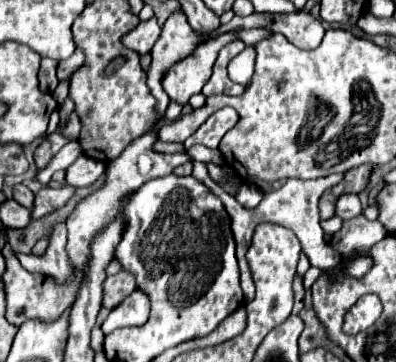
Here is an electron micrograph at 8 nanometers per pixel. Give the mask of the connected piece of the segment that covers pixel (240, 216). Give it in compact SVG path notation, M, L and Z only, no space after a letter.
M194 162L194 170L192 170L192 176L200 182L206 184L206 188L210 188L210 192L214 196L218 196L226 208L226 212L230 214L230 220L232 220L232 232L234 232L234 240L236 240L236 246L238 246L238 264L240 264L240 274L242 274L242 290L244 290L244 300L250 302L254 298L254 282L252 282L252 276L250 276L250 270L248 270L248 264L246 264L246 250L250 246L250 240L252 240L252 234L254 234L254 228L256 224L260 222L276 222L276 224L282 224L290 230L294 230L294 234L300 238L302 242L302 250L304 254L308 256L310 264L316 266L316 268L322 268L322 270L332 270L340 264L342 256L338 254L331 245L324 244L324 230L320 226L320 216L318 216L318 200L322 196L322 192L325 192L326 188L330 188L340 183L344 177L343 174L330 174L326 177L316 178L316 180L286 180L286 184L278 190L272 190L270 194L266 194L262 198L262 202L258 204L258 208L244 208L238 204L238 200L230 194L226 194L206 172L206 164L202 162Z

